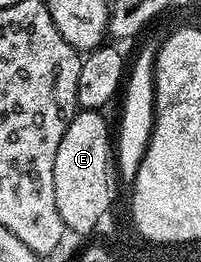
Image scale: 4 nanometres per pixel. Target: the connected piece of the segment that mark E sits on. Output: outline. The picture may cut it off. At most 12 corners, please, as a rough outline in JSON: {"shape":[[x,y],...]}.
{"shape":[[77,110],[54,157],[65,228],[95,232],[112,208],[110,130]]}

